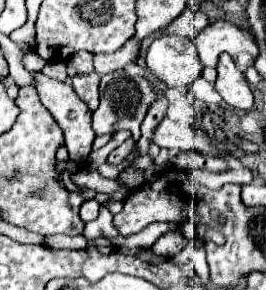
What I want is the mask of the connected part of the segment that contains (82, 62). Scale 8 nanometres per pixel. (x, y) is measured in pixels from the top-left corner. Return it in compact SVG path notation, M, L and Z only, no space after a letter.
M77 52L73 58L71 58L71 64L73 64L73 68L69 68L67 70L67 74L71 76L71 74L75 74L75 72L91 72L93 70L93 52L89 54L89 52Z

